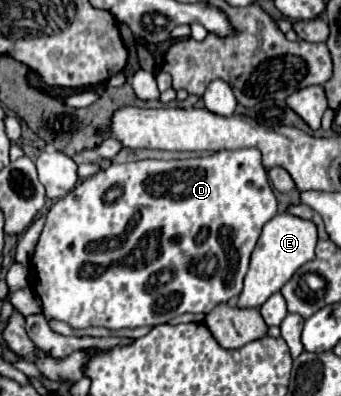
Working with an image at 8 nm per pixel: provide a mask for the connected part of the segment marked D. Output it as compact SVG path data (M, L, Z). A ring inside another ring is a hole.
M240 148L240 150L220 150L206 158L190 158L190 160L140 160L130 164L112 164L104 172L80 182L72 192L64 198L56 200L46 214L46 222L34 254L30 258L30 286L40 296L44 304L44 316L68 322L74 328L88 326L104 326L110 330L120 328L138 328L138 326L154 326L162 322L172 322L176 316L184 312L204 312L208 314L214 306L228 302L242 292L242 280L248 270L250 254L256 246L256 240L262 232L262 226L276 216L276 196L268 184L266 170L260 160L260 152L256 148Z

